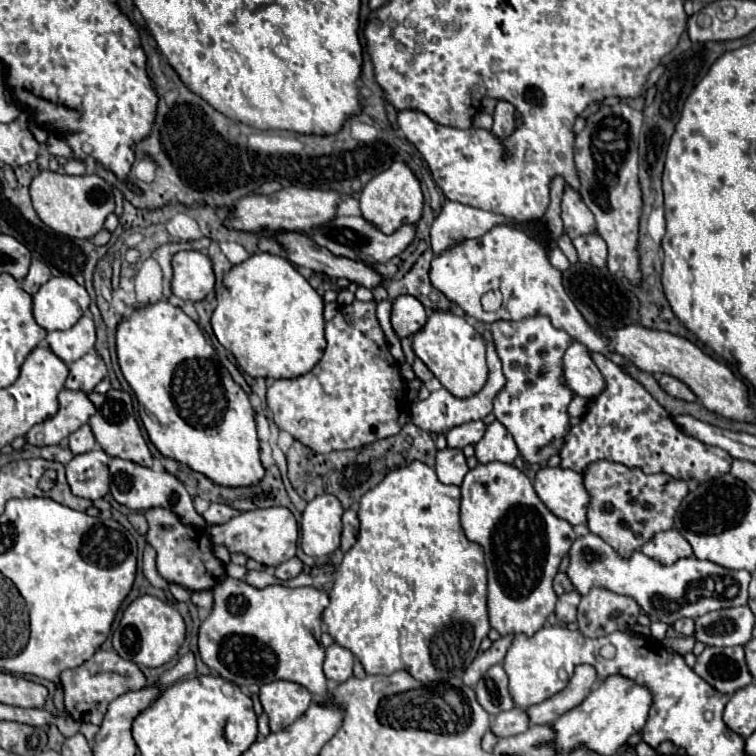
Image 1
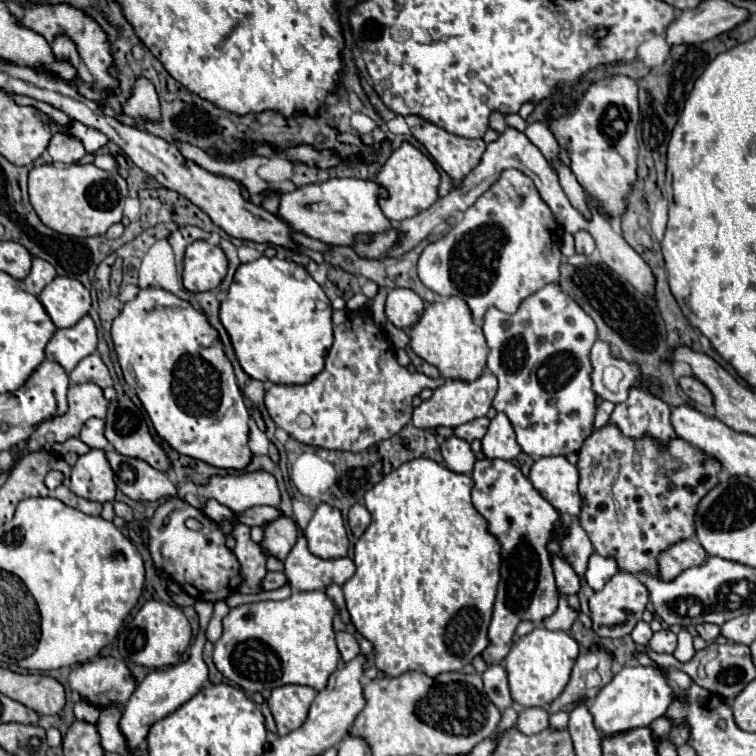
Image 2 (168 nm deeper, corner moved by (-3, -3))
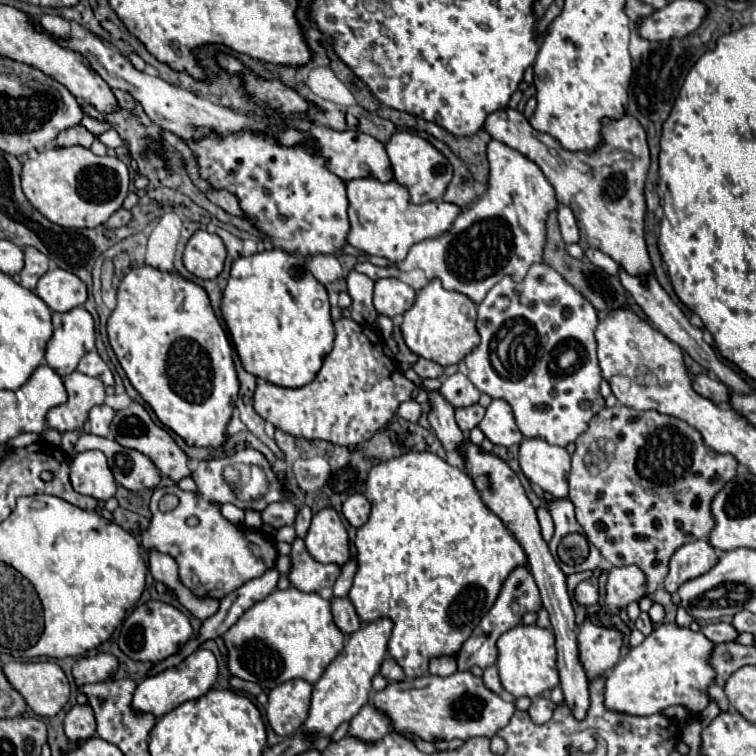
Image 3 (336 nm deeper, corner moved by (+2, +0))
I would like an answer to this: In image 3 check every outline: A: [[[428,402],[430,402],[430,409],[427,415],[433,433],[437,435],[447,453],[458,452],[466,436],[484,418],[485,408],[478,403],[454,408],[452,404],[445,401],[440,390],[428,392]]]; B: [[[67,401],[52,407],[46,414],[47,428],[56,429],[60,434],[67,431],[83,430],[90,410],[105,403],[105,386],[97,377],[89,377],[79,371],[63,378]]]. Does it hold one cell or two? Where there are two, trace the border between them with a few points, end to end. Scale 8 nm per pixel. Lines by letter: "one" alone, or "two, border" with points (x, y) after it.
A: two, border (455, 408), (454, 420), (465, 436)
B: one

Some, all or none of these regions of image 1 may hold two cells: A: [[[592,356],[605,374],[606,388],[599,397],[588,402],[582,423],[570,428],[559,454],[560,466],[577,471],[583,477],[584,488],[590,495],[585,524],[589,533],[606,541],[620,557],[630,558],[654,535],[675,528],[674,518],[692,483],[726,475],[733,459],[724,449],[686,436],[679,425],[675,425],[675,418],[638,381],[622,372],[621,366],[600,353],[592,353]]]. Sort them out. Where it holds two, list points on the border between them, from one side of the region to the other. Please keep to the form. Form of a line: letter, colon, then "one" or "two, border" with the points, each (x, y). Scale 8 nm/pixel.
A: two, border (581, 474), (593, 460), (605, 459), (637, 466), (647, 473), (663, 471), (692, 482)

